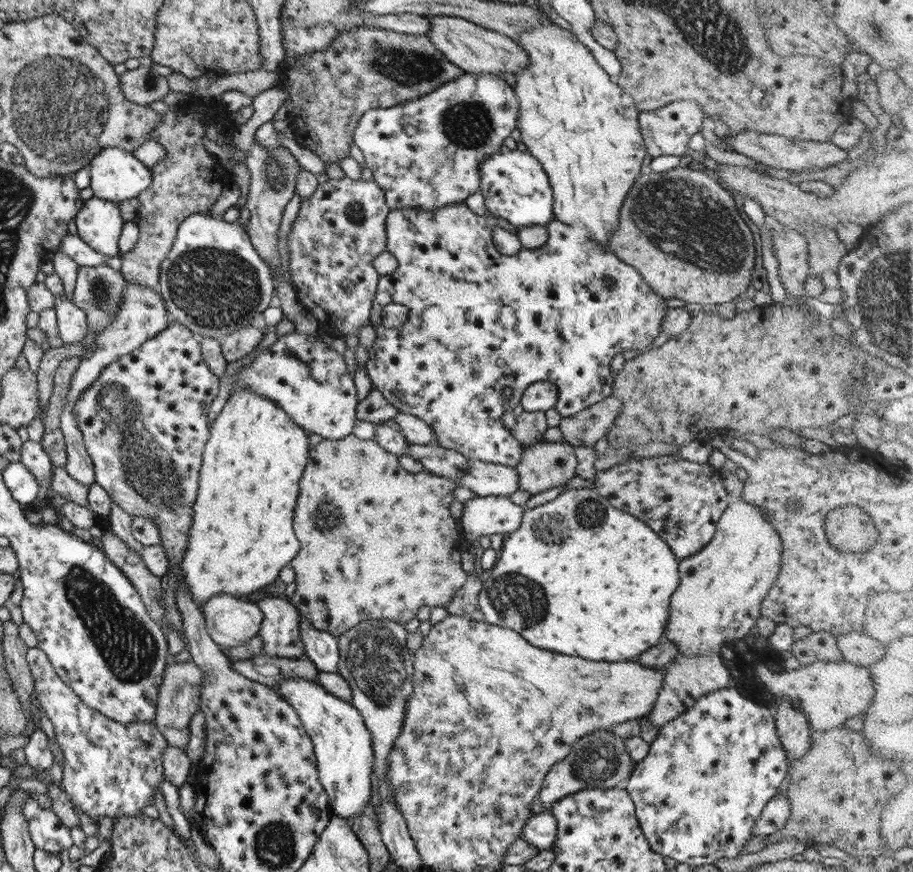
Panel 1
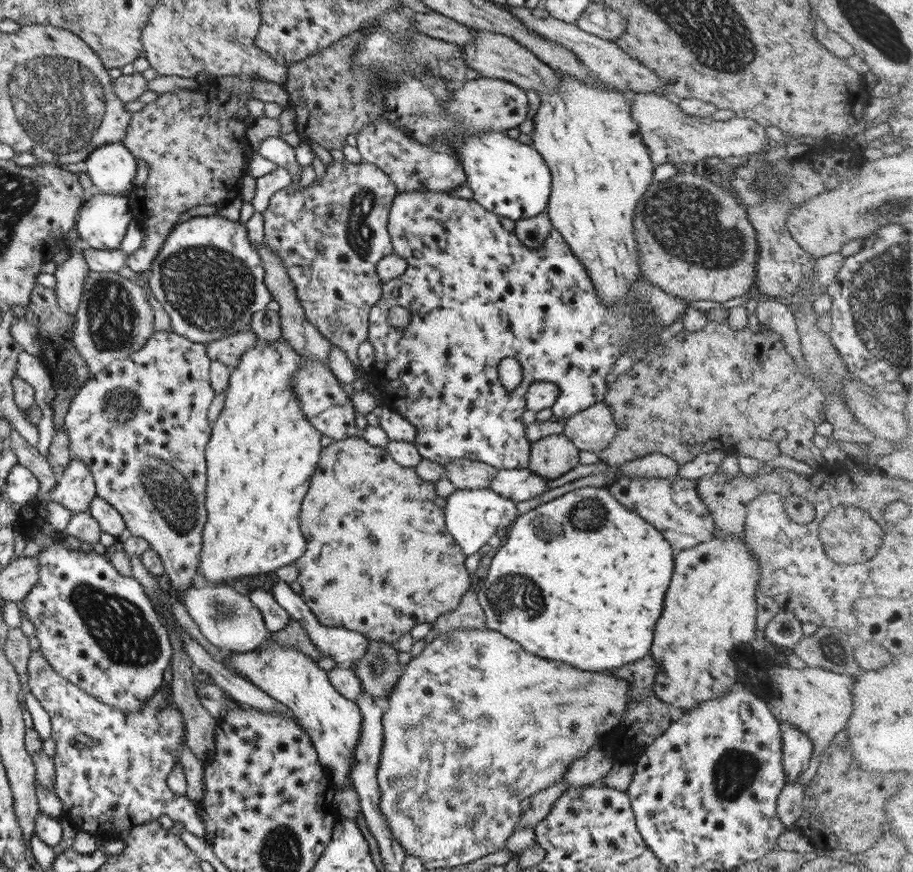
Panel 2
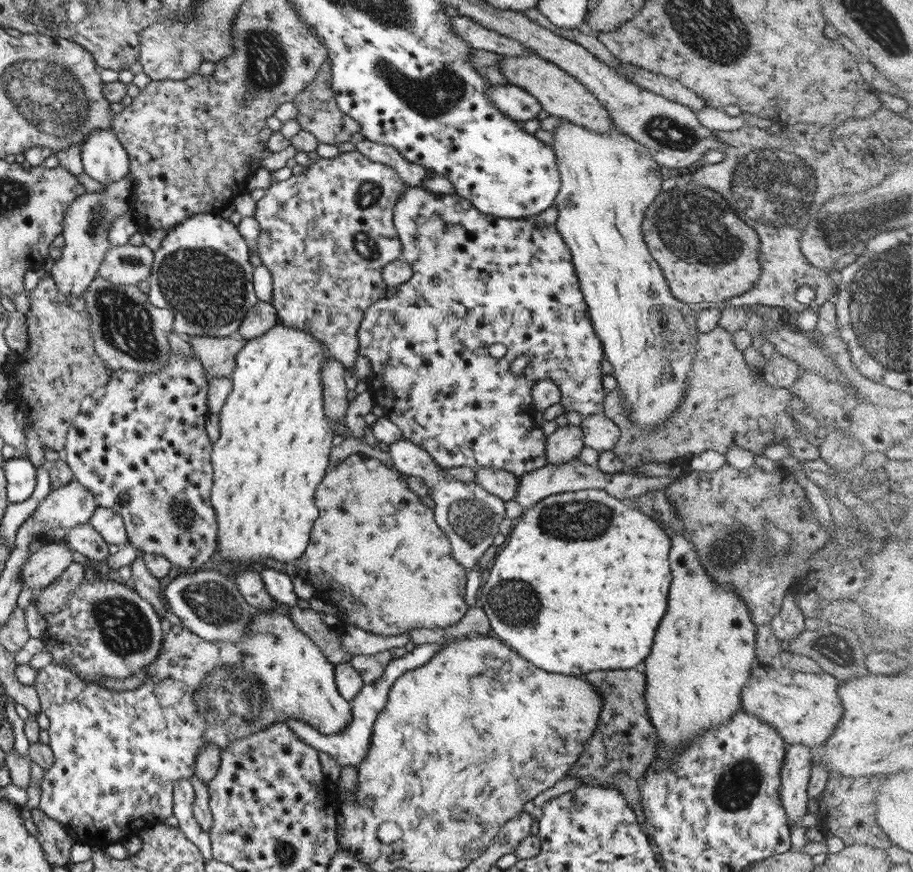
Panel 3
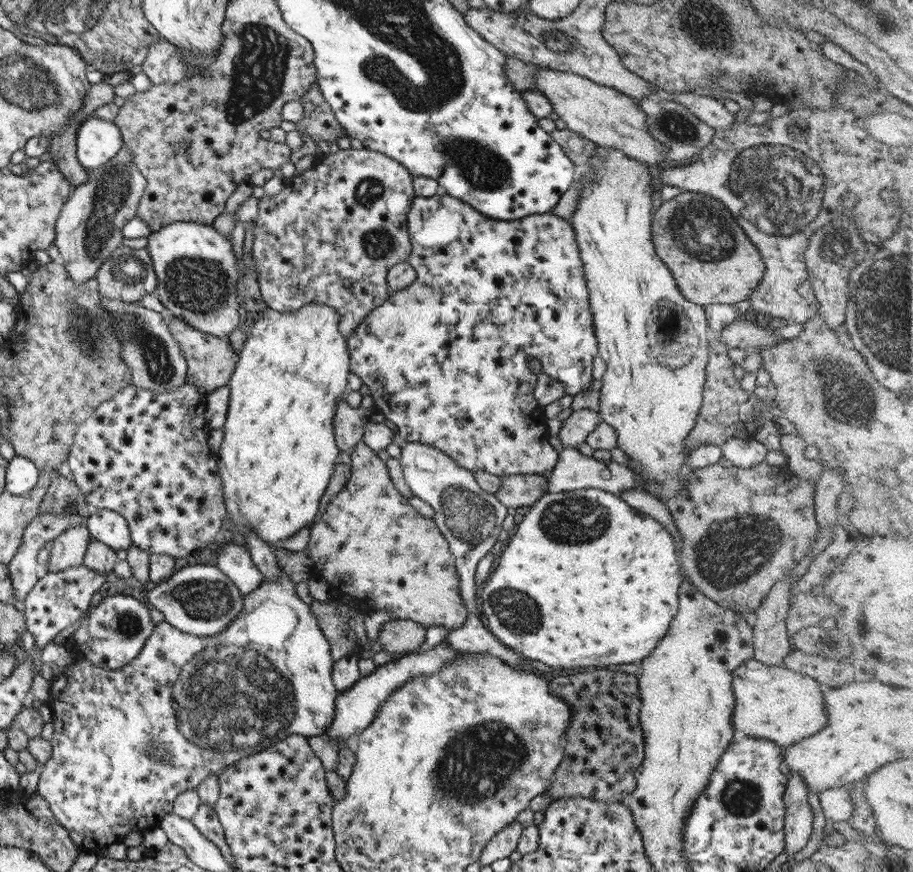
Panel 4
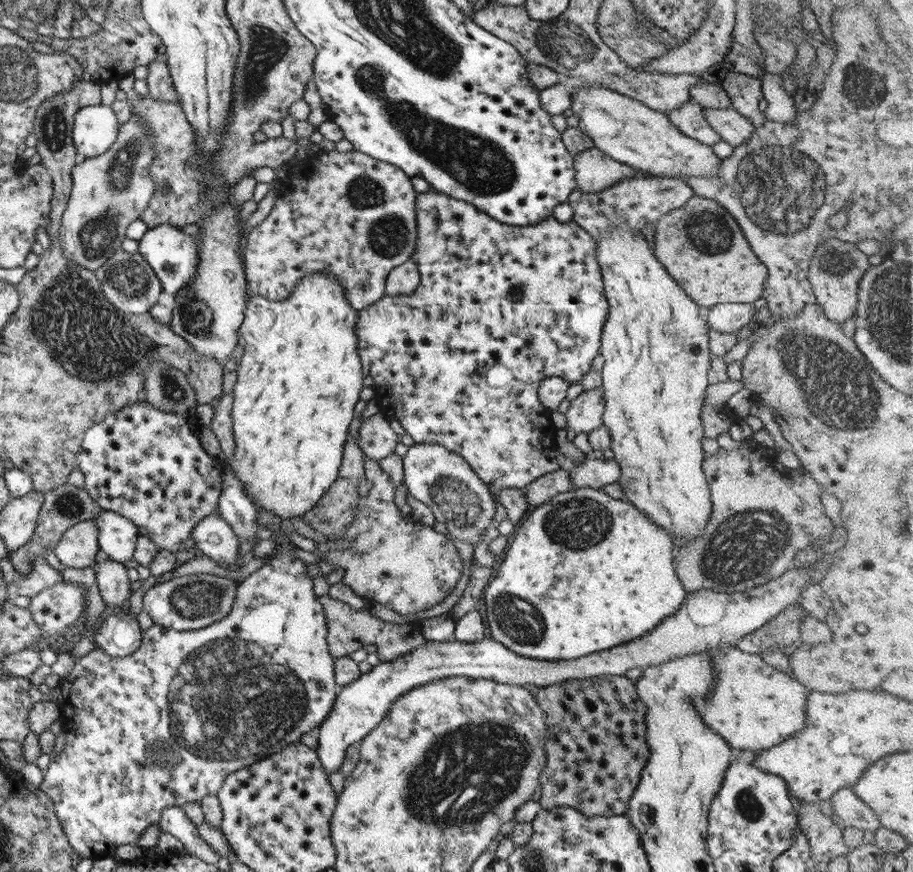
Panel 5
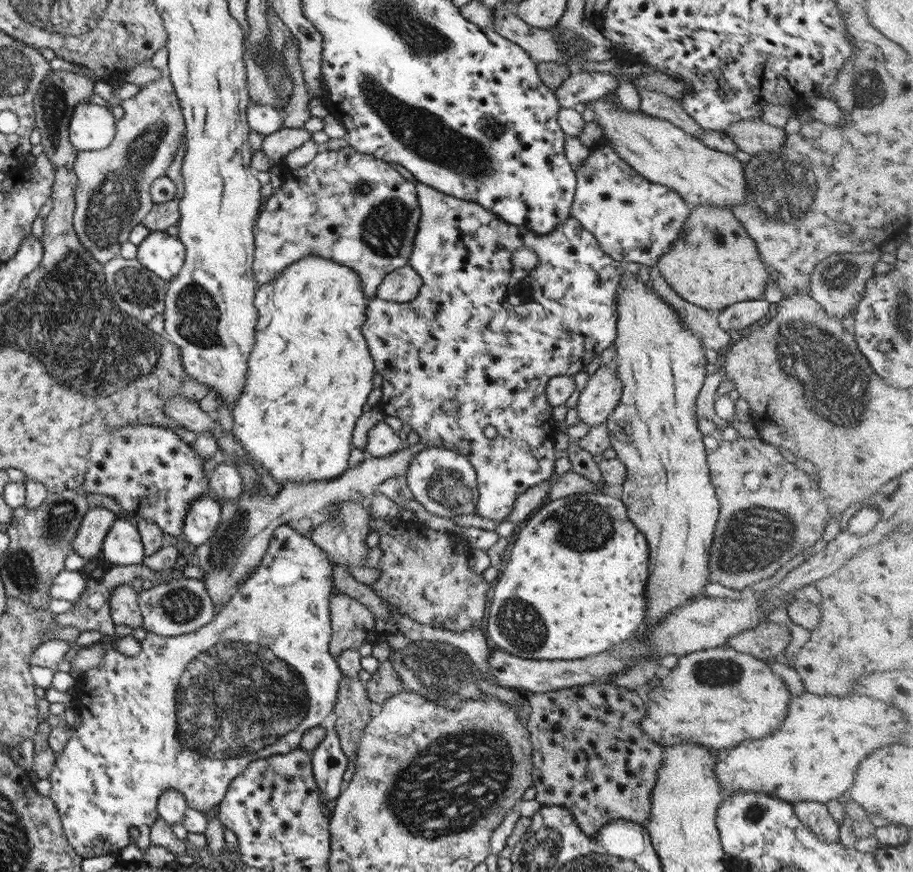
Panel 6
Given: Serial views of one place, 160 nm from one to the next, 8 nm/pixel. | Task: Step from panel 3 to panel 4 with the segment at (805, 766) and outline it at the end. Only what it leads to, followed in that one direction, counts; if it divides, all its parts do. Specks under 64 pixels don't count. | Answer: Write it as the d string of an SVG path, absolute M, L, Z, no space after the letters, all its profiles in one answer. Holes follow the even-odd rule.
M790 772L786 787L782 794L785 815L783 820L783 833L785 848L788 856L799 852L809 840L811 833L812 812L807 803L809 790L802 778Z

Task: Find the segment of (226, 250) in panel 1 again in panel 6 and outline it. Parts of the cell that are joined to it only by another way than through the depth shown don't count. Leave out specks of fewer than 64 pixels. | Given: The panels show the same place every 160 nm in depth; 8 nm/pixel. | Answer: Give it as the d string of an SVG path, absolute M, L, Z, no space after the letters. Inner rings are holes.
M153 231L136 246L136 259L167 283L181 268L184 248L177 238L165 231Z

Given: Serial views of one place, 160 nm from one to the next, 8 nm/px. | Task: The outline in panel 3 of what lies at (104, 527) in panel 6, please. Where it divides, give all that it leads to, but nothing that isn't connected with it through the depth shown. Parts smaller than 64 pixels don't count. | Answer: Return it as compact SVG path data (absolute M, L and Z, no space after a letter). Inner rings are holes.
M38 542L31 550L28 559L20 570L20 580L24 588L33 592L45 588L73 562L66 542Z

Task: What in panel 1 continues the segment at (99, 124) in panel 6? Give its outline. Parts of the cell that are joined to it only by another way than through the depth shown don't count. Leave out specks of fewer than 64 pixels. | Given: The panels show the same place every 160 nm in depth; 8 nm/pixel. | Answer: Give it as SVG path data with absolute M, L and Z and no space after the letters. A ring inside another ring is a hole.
M115 147L101 149L88 164L89 185L93 197L121 202L135 198L139 192L151 184L150 169L130 152Z

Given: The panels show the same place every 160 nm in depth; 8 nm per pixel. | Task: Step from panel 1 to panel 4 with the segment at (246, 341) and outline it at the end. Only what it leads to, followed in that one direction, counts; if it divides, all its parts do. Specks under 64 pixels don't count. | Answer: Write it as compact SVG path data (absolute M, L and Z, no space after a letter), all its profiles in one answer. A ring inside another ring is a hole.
M166 313L163 319L166 321L167 333L171 335L185 360L186 382L195 387L199 394L205 396L221 386L227 386L238 357L229 343L186 325L179 316Z

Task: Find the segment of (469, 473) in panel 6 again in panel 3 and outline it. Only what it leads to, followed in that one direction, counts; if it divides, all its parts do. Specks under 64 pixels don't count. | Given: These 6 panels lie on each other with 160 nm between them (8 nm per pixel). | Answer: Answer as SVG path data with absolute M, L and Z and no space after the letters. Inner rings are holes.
M402 438L388 445L388 453L394 468L406 477L417 477L427 485L428 496L433 500L432 513L435 524L445 533L450 544L451 555L467 573L477 564L483 552L491 546L493 536L498 533L499 523L503 520L503 501L483 488L469 483L455 482L445 478L443 469L418 446Z

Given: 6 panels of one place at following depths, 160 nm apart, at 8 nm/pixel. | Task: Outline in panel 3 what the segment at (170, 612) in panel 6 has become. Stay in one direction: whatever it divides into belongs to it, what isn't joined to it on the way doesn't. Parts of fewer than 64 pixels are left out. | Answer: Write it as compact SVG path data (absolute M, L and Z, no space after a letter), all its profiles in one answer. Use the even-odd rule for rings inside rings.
M199 568L177 575L163 588L162 598L167 610L179 618L183 627L207 642L240 641L246 633L246 624L253 618L253 607L243 600L233 579L213 569Z

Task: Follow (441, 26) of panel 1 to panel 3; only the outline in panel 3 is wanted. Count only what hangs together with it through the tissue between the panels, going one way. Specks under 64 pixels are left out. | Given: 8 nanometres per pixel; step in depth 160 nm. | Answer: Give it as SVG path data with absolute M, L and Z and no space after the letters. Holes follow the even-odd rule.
M533 53L502 57L498 67L509 85L518 86L536 98L542 110L549 116L563 118L582 126L585 130L601 134L610 132L610 128L614 128L615 124L608 110L591 94L591 91L588 91L576 78L570 77L567 72L541 57Z

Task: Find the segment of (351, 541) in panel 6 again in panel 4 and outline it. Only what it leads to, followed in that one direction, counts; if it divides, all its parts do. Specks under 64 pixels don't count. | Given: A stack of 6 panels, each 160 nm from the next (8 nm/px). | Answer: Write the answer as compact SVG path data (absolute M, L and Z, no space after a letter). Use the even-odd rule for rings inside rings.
M341 397L335 405L333 413L333 428L336 447L341 452L350 452L355 448L357 442L362 440L363 425L365 419L359 409L350 408L344 397Z

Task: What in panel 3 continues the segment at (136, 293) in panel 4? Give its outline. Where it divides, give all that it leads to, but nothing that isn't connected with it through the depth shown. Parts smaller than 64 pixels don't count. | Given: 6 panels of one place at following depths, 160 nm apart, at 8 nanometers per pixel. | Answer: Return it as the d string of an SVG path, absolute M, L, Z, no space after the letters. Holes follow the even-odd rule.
M145 245L110 246L96 270L97 276L115 284L137 285L150 273L152 252Z

